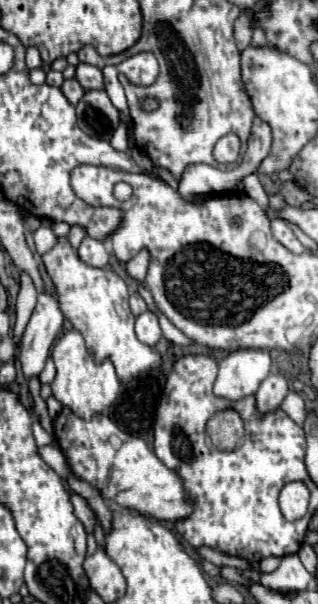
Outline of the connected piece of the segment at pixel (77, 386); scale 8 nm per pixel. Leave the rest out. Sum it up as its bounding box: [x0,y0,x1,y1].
[52,329,120,421]

